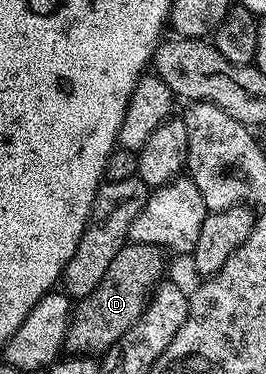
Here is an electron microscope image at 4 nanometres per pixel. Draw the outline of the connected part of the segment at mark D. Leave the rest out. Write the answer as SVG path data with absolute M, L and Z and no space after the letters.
M130 240L123 248L119 248L119 253L116 254L115 260L111 260L111 268L107 268L107 276L103 276L99 288L95 288L95 292L91 292L76 303L71 314L69 334L65 337L64 349L73 356L101 356L105 351L110 350L121 339L123 332L127 332L127 328L131 328L131 324L135 324L135 320L143 316L151 296L166 277L165 257L167 257L166 251L155 244Z

